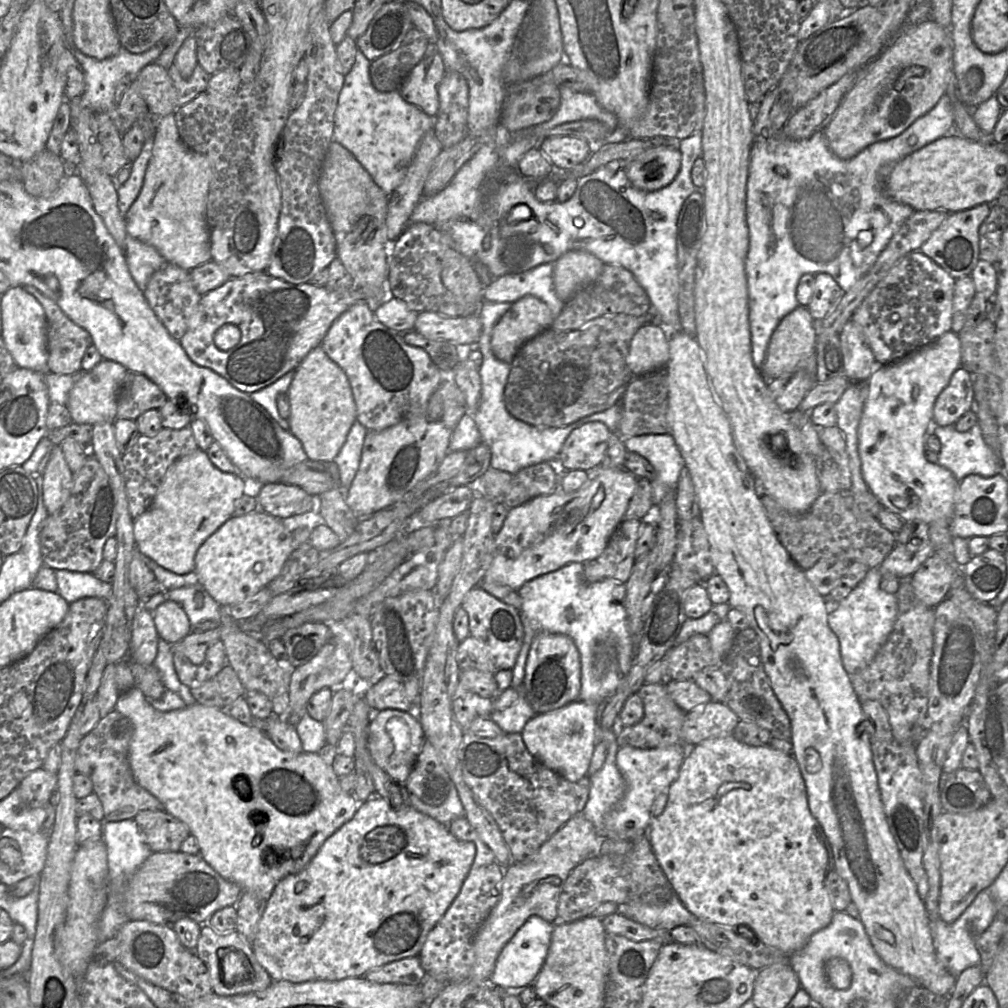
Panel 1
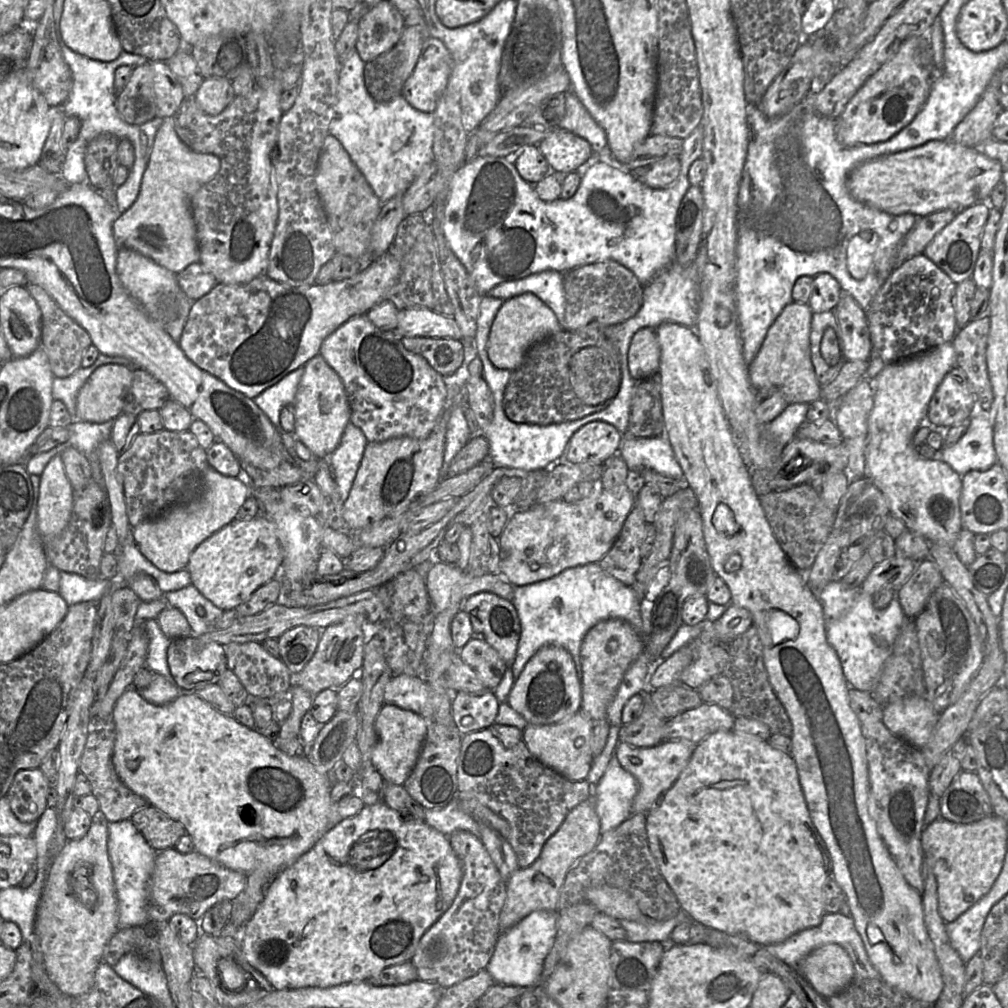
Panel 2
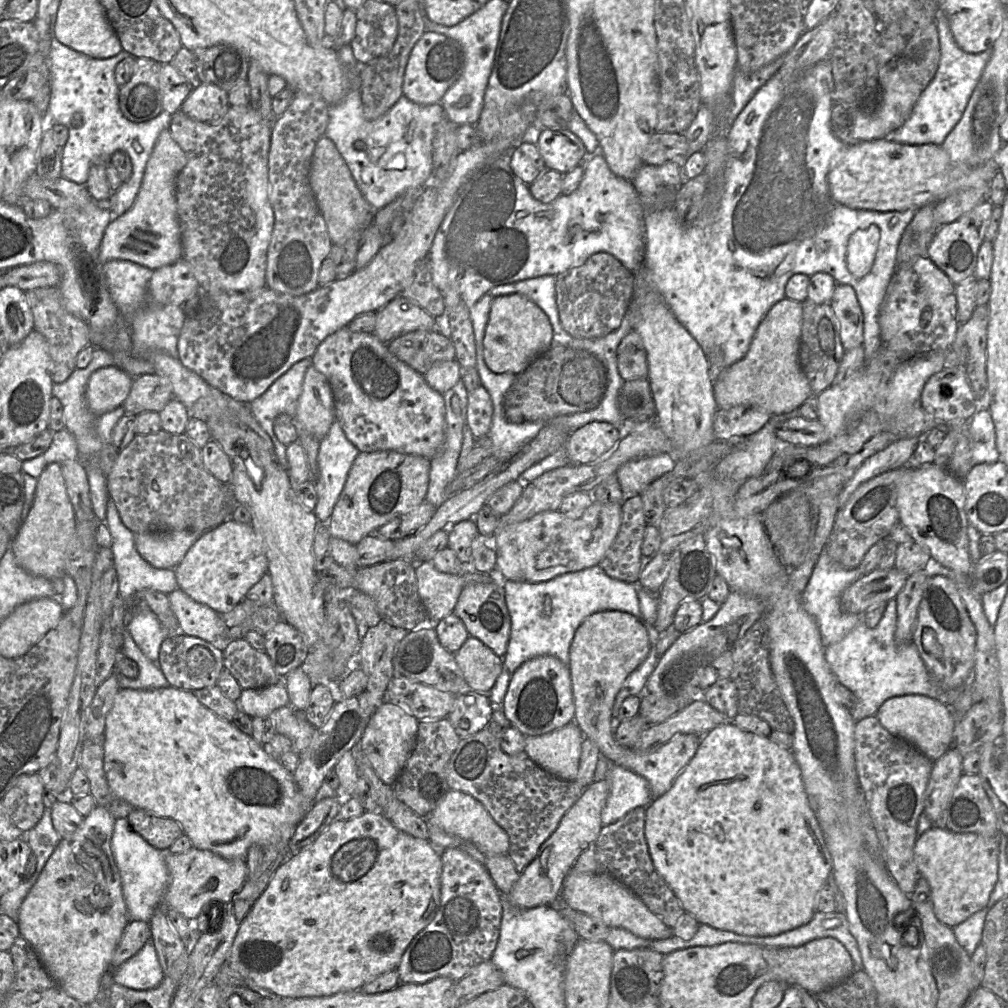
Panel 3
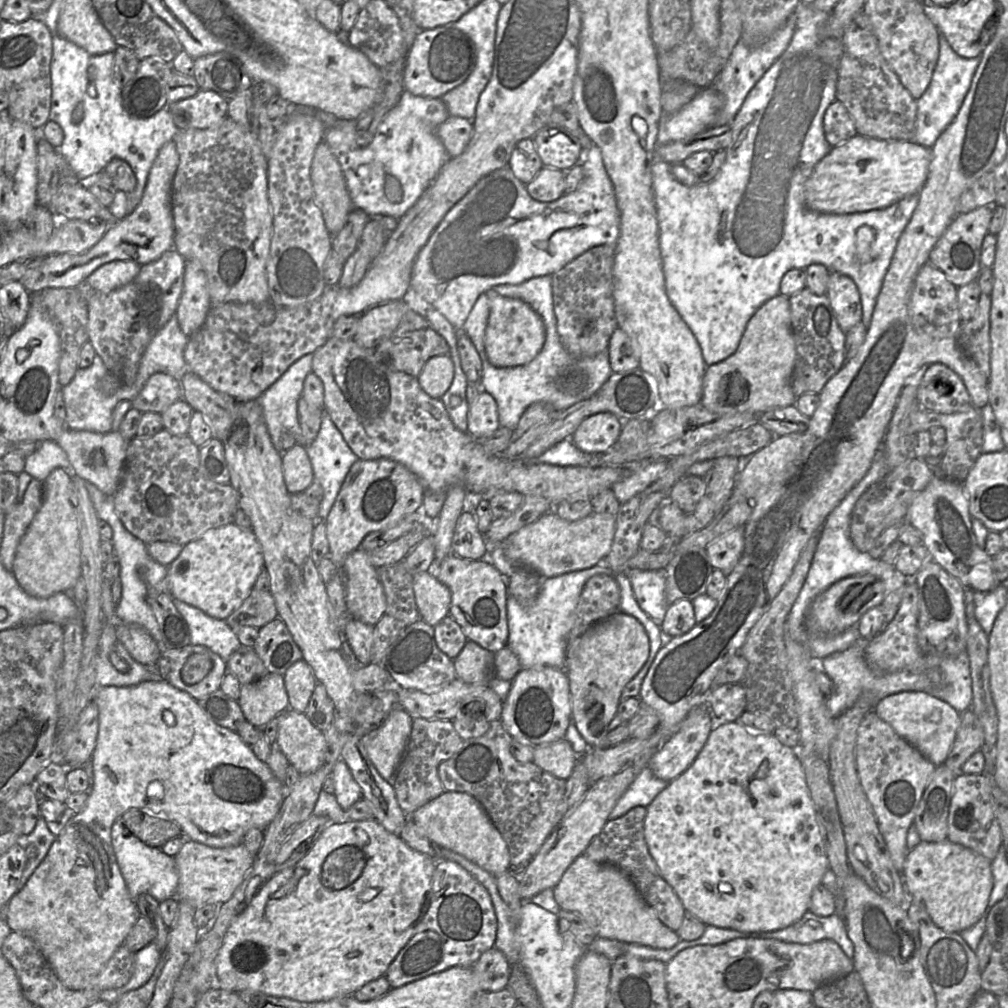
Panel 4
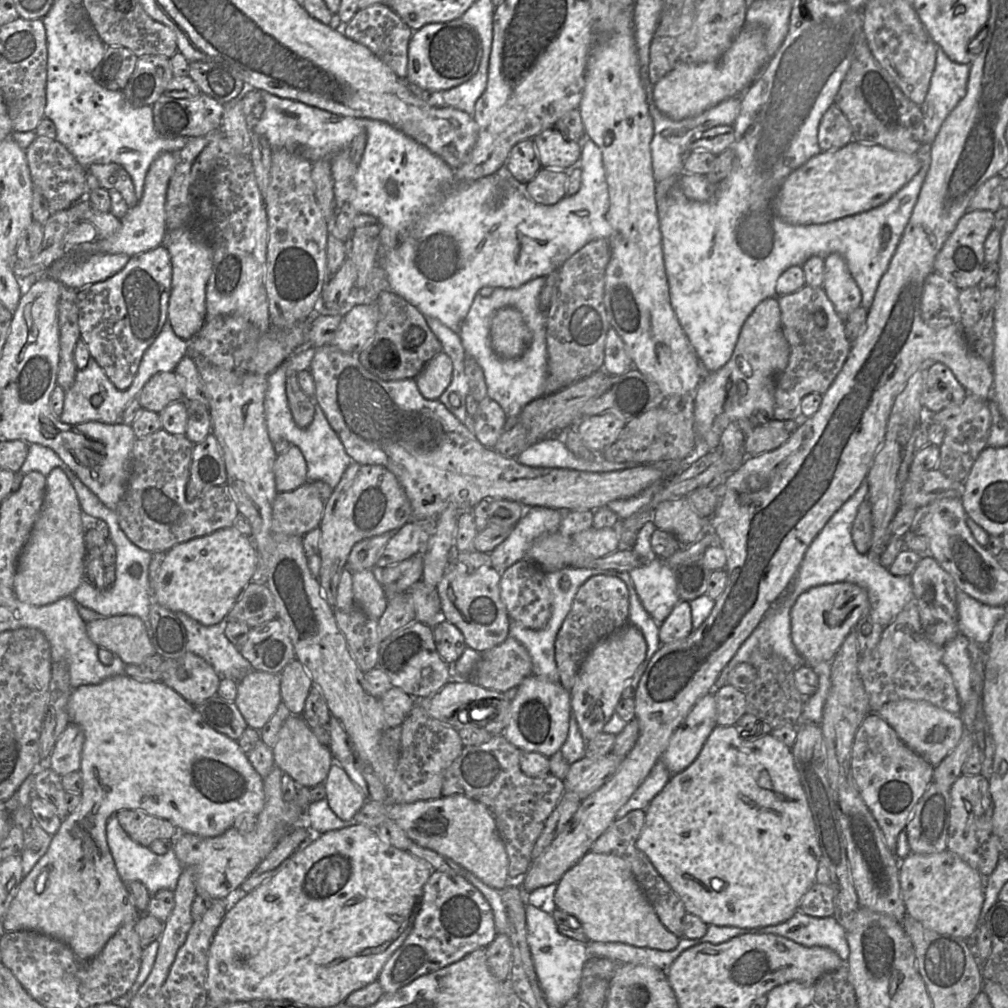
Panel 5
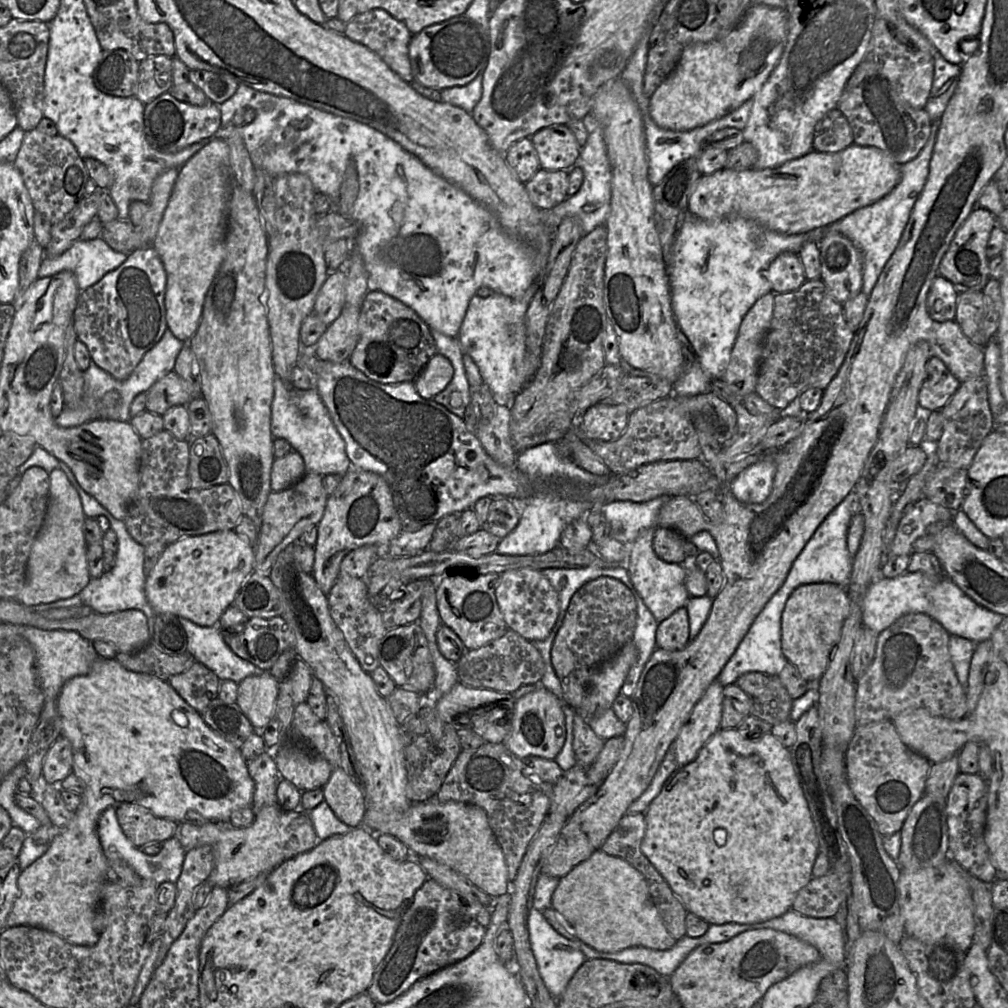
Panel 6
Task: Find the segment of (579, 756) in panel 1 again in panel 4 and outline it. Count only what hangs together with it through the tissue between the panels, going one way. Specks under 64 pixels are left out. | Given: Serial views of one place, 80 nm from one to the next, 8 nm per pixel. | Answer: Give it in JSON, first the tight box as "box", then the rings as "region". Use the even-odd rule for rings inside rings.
{"box":[533,739,578,780],"region":[[[566,739],[534,747],[533,763],[553,776],[567,780],[578,761]]]}

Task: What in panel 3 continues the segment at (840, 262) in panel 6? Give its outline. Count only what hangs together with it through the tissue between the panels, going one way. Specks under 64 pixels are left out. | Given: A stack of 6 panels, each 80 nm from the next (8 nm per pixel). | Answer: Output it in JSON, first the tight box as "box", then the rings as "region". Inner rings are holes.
{"box":[830,283,863,351],"region":[[[837,283],[830,305],[839,322],[844,351],[863,346],[863,314],[855,290],[849,285]]]}

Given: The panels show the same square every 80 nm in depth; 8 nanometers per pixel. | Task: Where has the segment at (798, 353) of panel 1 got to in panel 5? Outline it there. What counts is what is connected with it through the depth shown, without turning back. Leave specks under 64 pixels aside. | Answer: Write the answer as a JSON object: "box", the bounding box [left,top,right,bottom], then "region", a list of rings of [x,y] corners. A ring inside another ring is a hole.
{"box":[693,297,790,452],"region":[[[778,297],[766,298],[756,306],[744,322],[729,361],[714,372],[707,371],[693,394],[695,430],[700,440],[700,452],[716,450],[720,444],[721,434],[729,423],[752,419],[757,411],[777,406],[774,397],[775,378],[786,369],[789,357],[790,346],[782,329]]]}

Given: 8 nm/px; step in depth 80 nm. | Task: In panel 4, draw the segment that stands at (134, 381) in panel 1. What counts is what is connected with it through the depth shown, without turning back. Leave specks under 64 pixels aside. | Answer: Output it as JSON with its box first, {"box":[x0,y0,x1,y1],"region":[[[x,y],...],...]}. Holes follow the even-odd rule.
{"box":[131,373,182,413],"region":[[[167,373],[151,375],[141,391],[131,402],[131,407],[140,412],[162,413],[174,402],[182,398],[179,378]]]}

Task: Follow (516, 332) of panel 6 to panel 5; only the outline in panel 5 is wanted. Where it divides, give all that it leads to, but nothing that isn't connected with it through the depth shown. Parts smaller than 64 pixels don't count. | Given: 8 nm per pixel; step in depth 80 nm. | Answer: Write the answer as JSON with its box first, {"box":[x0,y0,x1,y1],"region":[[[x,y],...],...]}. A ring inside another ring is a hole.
{"box":[458,277,562,417],"region":[[[538,277],[517,288],[495,288],[489,296],[478,293],[458,334],[465,353],[472,356],[483,370],[487,396],[502,407],[507,417],[519,415],[522,408],[532,400],[555,393],[562,388],[562,384],[550,377],[548,372],[547,315],[539,305],[539,296],[544,284],[545,277]],[[504,307],[518,310],[531,332],[531,344],[517,358],[503,358],[492,348],[490,338],[492,318]]]}

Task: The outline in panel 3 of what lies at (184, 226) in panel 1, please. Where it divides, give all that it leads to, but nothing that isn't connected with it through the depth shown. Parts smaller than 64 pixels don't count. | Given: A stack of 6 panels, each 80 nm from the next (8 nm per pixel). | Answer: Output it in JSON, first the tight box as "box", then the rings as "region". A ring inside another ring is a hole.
{"box":[99,128,186,270],"region":[[[169,128],[162,130],[147,162],[134,204],[123,215],[113,217],[106,227],[99,250],[102,262],[129,260],[155,270],[182,258],[175,181],[186,162],[186,155],[172,138]]]}

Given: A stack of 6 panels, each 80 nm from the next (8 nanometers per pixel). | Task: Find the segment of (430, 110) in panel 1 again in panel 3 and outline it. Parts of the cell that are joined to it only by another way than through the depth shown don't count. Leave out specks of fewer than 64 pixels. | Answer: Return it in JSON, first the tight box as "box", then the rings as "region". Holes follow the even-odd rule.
{"box":[403,31,465,105],"region":[[[425,31],[410,53],[404,73],[403,95],[420,105],[439,103],[460,77],[464,65],[465,51],[459,42],[437,32]]]}

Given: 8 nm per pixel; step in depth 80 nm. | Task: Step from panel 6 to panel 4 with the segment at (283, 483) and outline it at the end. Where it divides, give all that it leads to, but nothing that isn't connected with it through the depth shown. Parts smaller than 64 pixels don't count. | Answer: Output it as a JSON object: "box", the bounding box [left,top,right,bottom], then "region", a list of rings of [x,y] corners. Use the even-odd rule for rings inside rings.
{"box":[282,443,313,494],"region":[[[295,443],[282,453],[283,478],[290,494],[303,492],[313,481],[310,460],[303,446]]]}

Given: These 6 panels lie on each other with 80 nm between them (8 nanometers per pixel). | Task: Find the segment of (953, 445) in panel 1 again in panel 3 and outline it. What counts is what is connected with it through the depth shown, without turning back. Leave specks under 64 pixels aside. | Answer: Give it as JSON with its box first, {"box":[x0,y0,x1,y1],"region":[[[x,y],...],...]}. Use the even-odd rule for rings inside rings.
{"box":[968,410,999,465],"region":[[[989,410],[976,411],[968,422],[973,465],[994,463],[999,460],[996,433]]]}

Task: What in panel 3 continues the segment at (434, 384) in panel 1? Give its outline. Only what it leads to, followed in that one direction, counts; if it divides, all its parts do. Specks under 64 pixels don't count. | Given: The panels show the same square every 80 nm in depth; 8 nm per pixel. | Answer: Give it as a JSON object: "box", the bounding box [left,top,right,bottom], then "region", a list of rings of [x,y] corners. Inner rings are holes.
{"box":[311,326,444,460],"region":[[[344,326],[326,337],[311,357],[312,365],[328,380],[334,402],[335,420],[359,452],[395,450],[431,460],[444,441],[443,395],[432,389],[422,374],[399,360],[373,333],[355,332]]]}

